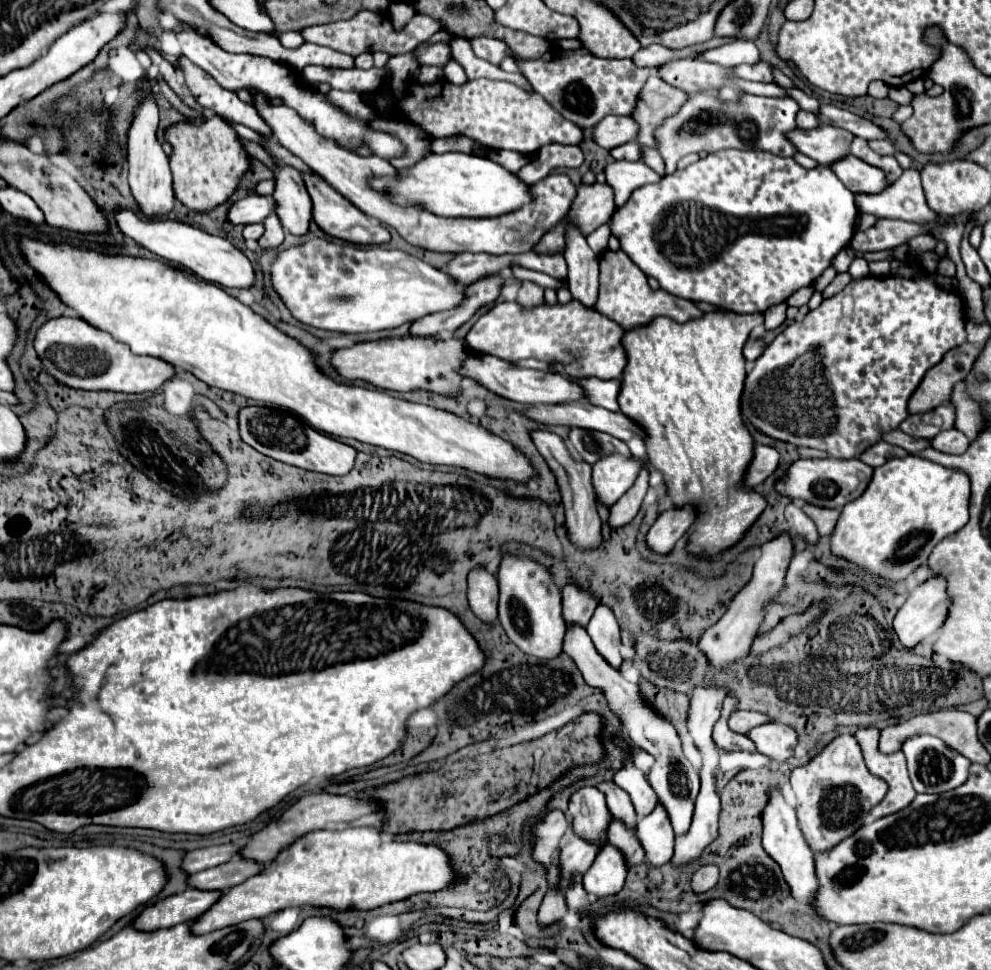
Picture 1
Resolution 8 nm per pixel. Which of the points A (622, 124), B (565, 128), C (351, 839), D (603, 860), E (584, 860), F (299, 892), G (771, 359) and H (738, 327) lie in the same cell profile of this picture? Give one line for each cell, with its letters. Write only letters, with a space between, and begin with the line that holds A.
A
B
C F
D
E
G
H

